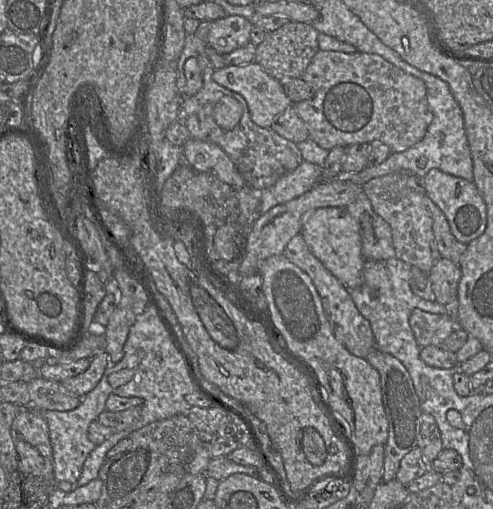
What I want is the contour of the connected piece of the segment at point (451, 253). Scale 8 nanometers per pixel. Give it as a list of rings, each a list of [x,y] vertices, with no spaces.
[[[427,195],[424,197],[424,203],[433,220],[433,234],[440,255],[460,267],[460,260],[467,245],[454,237],[445,215]]]

